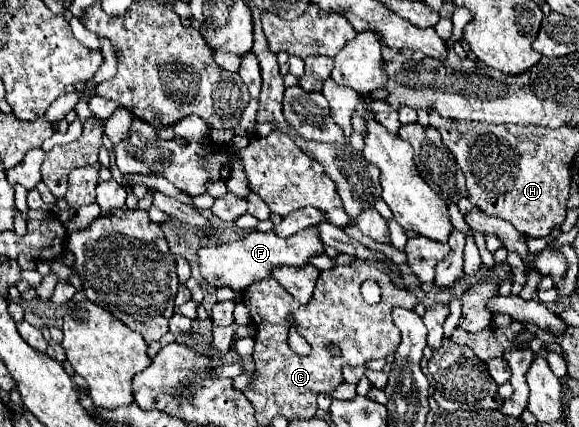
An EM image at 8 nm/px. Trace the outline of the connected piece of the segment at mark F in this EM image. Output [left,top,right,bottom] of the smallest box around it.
[198,226,324,292]

